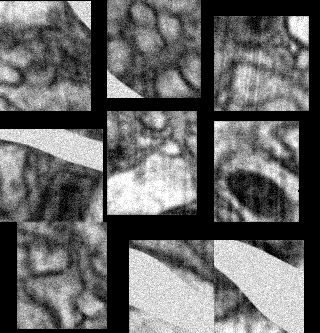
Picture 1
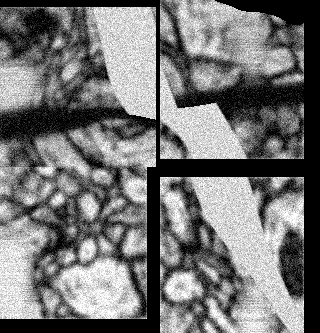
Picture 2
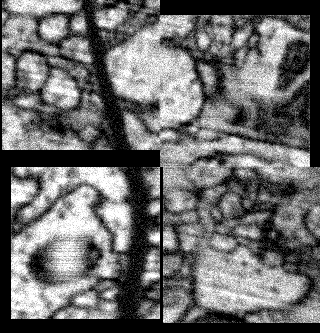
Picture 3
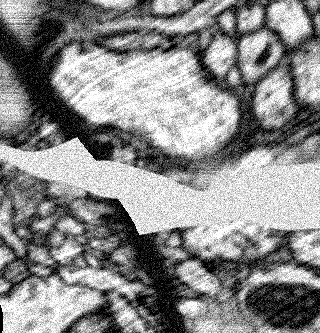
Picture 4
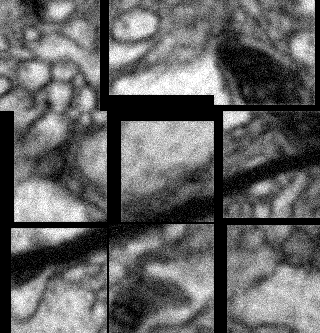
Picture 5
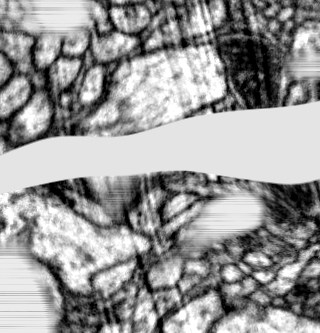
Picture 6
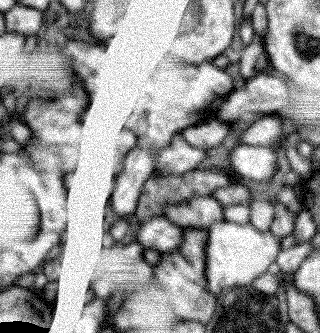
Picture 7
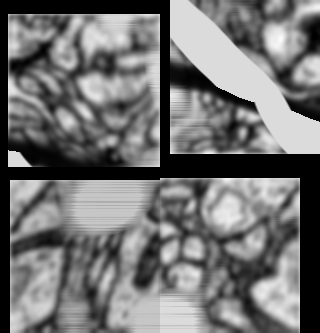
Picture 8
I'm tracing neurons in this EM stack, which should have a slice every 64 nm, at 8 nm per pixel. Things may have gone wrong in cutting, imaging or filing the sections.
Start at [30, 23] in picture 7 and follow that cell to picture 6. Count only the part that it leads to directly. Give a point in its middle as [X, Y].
[64, 72]

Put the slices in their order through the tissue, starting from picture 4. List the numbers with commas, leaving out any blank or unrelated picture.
4, 5, 6, 1, 3, 8, 2, 7

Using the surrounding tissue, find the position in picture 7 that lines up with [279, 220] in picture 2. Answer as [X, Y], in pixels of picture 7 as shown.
[34, 187]

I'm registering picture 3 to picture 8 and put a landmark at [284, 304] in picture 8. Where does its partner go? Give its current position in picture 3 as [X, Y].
[133, 71]

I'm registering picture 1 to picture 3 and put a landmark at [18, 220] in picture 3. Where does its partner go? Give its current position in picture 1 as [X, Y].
[290, 159]

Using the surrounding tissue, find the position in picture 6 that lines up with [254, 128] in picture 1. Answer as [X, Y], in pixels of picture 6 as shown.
[33, 223]

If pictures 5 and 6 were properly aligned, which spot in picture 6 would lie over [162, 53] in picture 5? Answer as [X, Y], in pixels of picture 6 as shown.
[156, 46]

